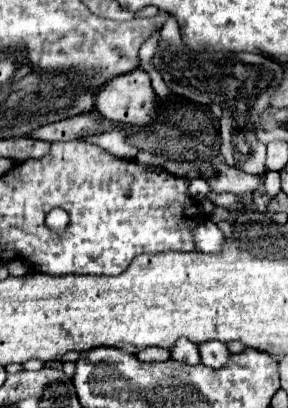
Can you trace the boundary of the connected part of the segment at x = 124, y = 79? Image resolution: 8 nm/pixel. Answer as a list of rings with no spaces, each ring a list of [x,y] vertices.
[[[136,68],[132,72],[120,74],[110,78],[106,84],[102,84],[96,92],[94,92],[94,108],[108,120],[112,122],[124,122],[124,124],[150,124],[152,122],[152,112],[156,112],[156,98],[154,98],[154,90],[150,86],[150,76]]]

